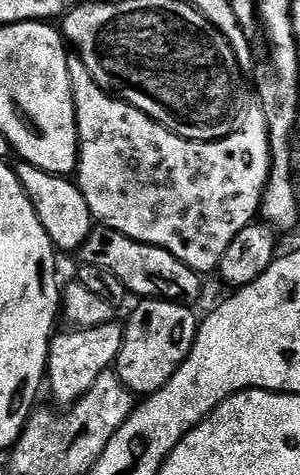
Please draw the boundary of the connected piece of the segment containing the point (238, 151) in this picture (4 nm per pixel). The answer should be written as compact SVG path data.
M78 55L68 56L67 66L69 67L69 79L71 80L73 103L75 104L77 131L79 132L77 184L79 190L85 195L85 203L89 203L92 218L98 224L107 225L113 231L121 231L121 235L125 235L129 239L169 251L169 255L173 255L181 263L185 263L197 274L214 274L218 270L225 251L229 251L229 243L233 243L233 239L237 239L237 235L241 230L256 220L263 204L263 193L267 190L267 180L271 174L271 140L267 134L267 120L264 119L262 112L255 111L255 113L249 114L247 118L244 116L235 132L230 133L228 137L223 137L220 141L187 141L181 135L169 131L161 123L151 120L141 111L137 111L137 107L133 107L129 103L120 101L119 98L106 93L95 82L93 75L89 75L85 63Z

